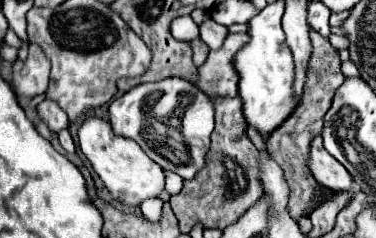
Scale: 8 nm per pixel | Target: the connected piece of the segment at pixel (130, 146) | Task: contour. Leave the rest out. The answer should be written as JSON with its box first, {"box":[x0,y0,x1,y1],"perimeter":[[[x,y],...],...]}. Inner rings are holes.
{"box":[78,116,164,206],"perimeter":[[[88,116],[78,130],[78,142],[82,154],[90,160],[94,172],[118,202],[126,206],[138,206],[144,198],[154,198],[164,188],[164,170],[154,164],[134,140],[114,134],[108,120]]]}

